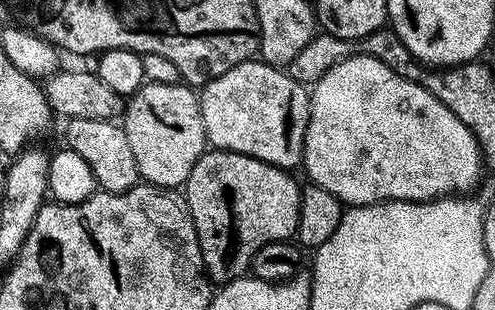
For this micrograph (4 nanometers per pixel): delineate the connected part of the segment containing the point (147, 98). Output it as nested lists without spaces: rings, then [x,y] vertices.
[[[146,83],[128,98],[124,117],[123,128],[135,155],[138,178],[164,189],[184,186],[187,175],[191,175],[191,167],[207,152],[198,94],[185,83]]]

